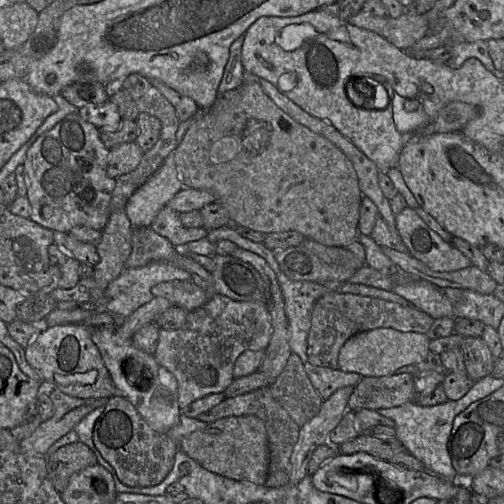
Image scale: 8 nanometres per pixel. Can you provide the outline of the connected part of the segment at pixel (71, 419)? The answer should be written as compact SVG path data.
M49 387L49 396L54 405L54 415L42 421L29 437L19 441L20 448L26 454L45 455L57 440L73 430L90 412L105 407L109 399L76 398L56 387Z

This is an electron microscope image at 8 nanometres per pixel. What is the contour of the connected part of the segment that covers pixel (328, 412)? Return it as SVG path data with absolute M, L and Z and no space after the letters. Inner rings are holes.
M347 386L335 391L323 401L318 414L300 427L299 437L290 458L288 484L296 485L308 474L308 464L313 452L318 446L328 443L329 433L336 428L348 409L348 400L354 388Z

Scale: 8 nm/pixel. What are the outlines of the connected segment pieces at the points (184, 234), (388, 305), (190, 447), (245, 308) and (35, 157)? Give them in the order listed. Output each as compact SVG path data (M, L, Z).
M165 205L151 224L151 228L159 235L165 237L179 249L192 241L207 238L208 230L201 228L186 228L180 221L179 213Z
M330 291L319 298L313 307L307 340L308 360L315 366L336 370L340 349L352 336L377 328L426 334L434 320L413 305L405 306L379 298Z
M245 415L226 417L207 424L206 428L194 431L184 437L180 441L180 449L210 472L236 481L265 485L268 475L269 447L264 422L257 416Z
M220 294L212 295L203 306L189 312L181 328L160 329L154 357L177 380L181 413L198 399L224 393L234 380L237 358L247 350L265 350L271 335L271 316L265 302L236 301Z
M78 112L67 115L52 129L40 135L28 148L23 168L28 176L26 197L31 205L30 219L54 231L69 234L75 226L86 226L102 231L110 215L110 203L116 180L107 174L110 150L100 139L99 129L83 119Z

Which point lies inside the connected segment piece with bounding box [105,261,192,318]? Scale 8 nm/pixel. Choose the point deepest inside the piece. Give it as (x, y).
(131, 289)

